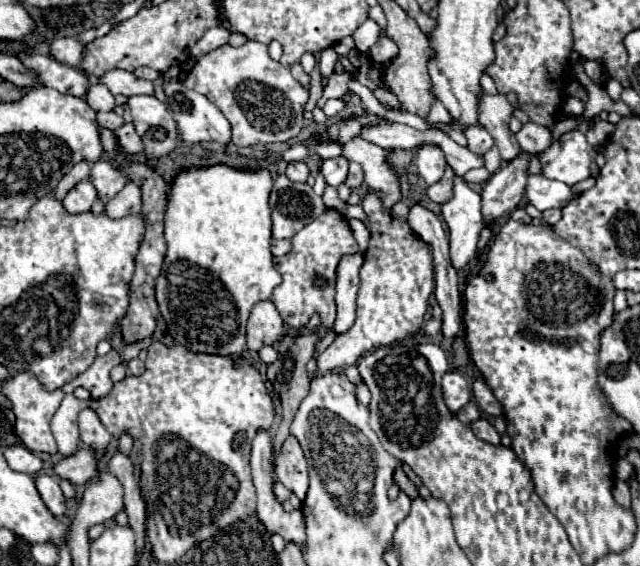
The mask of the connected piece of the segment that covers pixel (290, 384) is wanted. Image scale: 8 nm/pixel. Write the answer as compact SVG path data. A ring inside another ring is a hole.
M310 333L310 335L300 335L300 337L284 337L280 341L280 347L278 347L278 359L268 365L268 371L266 371L266 377L268 381L272 383L274 387L274 393L280 397L280 415L282 415L282 421L276 429L276 439L274 439L274 453L280 451L282 443L286 441L286 437L290 435L290 423L300 407L300 401L308 395L308 387L310 387L310 377L306 373L306 363L314 357L316 353L316 341L318 341L318 333Z

